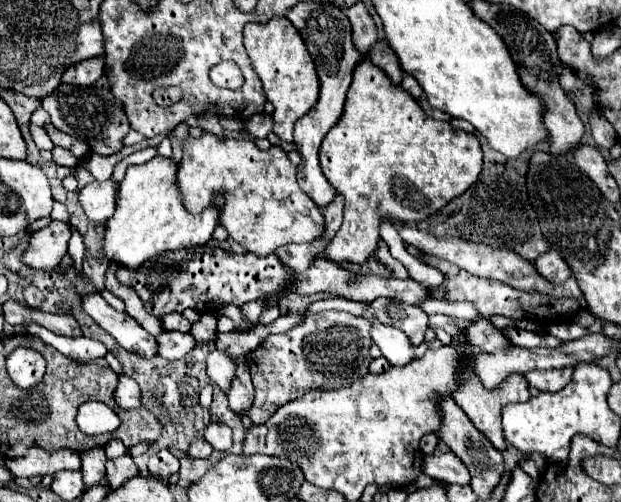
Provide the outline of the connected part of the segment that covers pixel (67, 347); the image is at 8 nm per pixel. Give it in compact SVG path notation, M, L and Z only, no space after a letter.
M28 322L28 324L24 324L24 328L28 334L42 338L46 344L54 346L58 352L72 358L74 362L92 362L92 360L104 358L108 354L106 346L94 338L84 338L84 336L82 338L64 338L64 336L58 336L58 334L50 332L48 328L40 326L38 322Z

